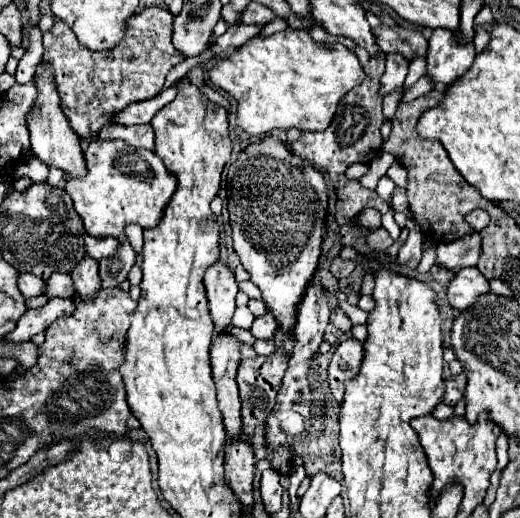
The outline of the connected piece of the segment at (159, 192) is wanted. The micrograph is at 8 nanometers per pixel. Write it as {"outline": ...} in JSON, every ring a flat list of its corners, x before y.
{"outline":[[90,140,86,150,86,176,64,176,66,192,74,202,74,210,82,218,84,230,90,236,114,236,124,242,124,226,138,222,142,228,152,228,162,218,164,206,176,190,176,178,166,170,164,162,146,148,132,148,124,140,104,142]]}

